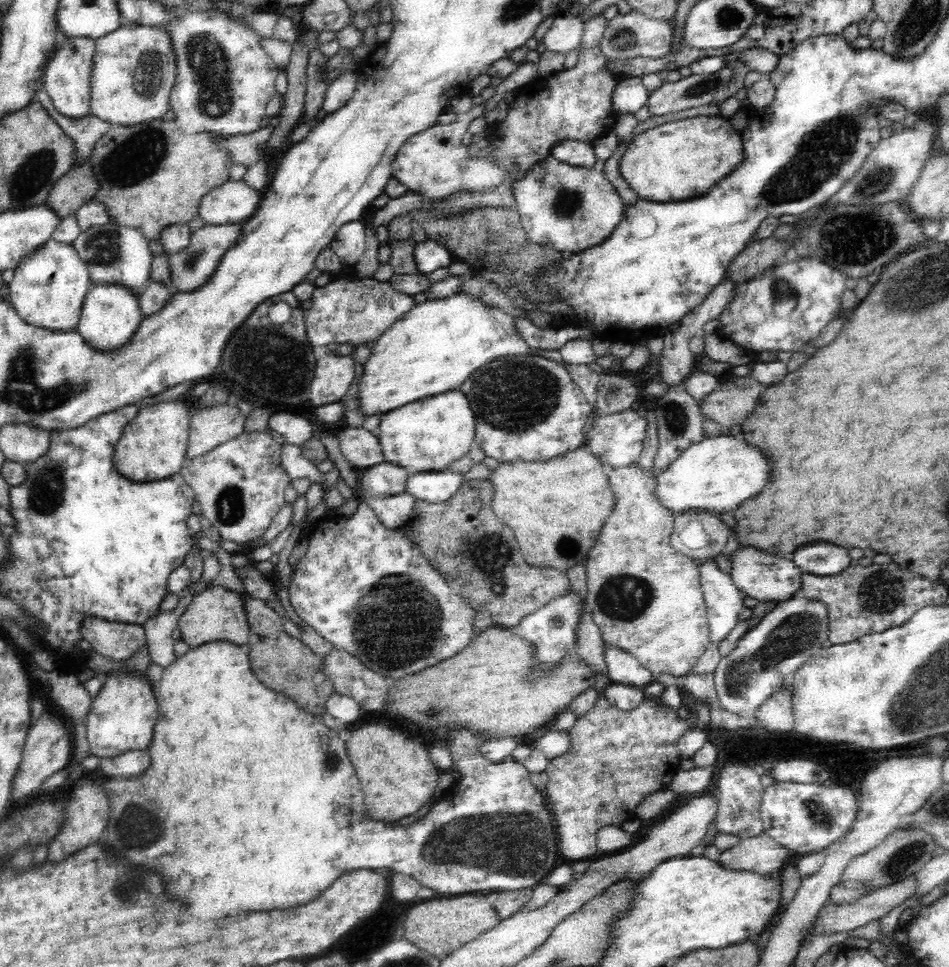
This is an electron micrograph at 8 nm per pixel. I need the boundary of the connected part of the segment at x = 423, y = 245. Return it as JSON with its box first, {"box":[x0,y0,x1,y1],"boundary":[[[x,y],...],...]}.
{"box":[413,239,454,275],"boundary":[[[430,239],[416,242],[413,252],[416,273],[419,275],[427,275],[439,268],[447,268],[454,261],[445,246]]]}

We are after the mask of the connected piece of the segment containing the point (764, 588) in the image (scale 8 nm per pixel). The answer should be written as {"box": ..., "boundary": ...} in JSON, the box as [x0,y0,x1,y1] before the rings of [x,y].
{"box":[729,547,801,601],"boundary":[[[740,547],[731,556],[731,570],[729,575],[734,586],[741,593],[751,596],[758,601],[785,601],[799,592],[801,587],[801,568],[796,566],[790,558],[780,558],[762,549]]]}

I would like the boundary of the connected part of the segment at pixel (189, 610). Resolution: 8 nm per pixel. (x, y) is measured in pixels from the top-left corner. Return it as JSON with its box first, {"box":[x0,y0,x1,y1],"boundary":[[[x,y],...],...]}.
{"box":[177,586,253,649],"boundary":[[[224,586],[206,587],[192,599],[177,622],[182,640],[190,646],[190,649],[212,641],[228,641],[240,646],[248,643],[253,637],[244,610],[244,602],[245,599],[240,597],[240,594]]]}

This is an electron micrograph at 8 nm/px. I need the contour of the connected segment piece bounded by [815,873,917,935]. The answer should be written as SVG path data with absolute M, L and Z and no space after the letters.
M913 873L912 876L908 876L908 878L904 878L904 880L896 882L896 884L873 890L872 893L858 898L852 904L847 904L847 902L846 904L837 904L836 902L831 902L831 900L826 900L822 908L818 910L818 914L816 914L816 931L822 931L822 934L831 935L840 931L849 932L854 930L854 928L864 926L871 920L882 918L884 914L888 914L890 910L896 908L896 906L902 904L908 898L914 897L916 889L917 877Z

